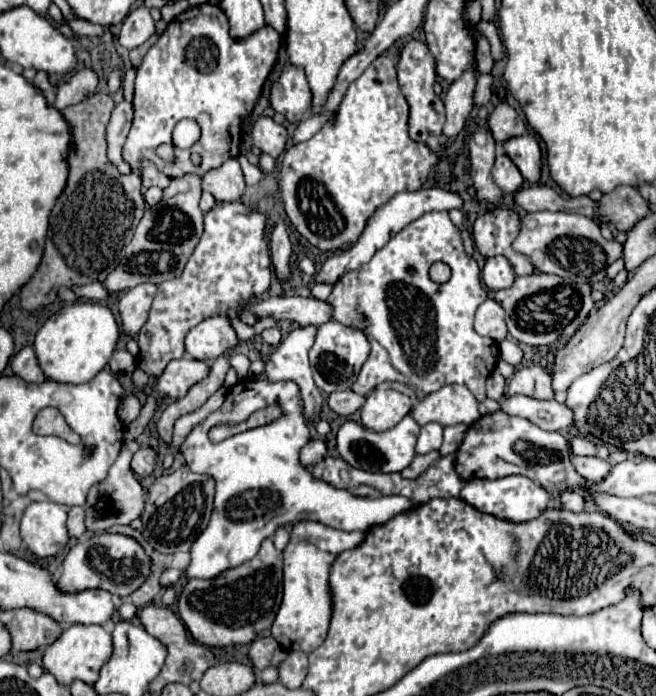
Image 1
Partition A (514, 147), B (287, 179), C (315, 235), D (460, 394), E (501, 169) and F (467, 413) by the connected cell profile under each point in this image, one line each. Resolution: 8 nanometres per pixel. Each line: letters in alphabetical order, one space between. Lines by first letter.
A
B C
D F
E

